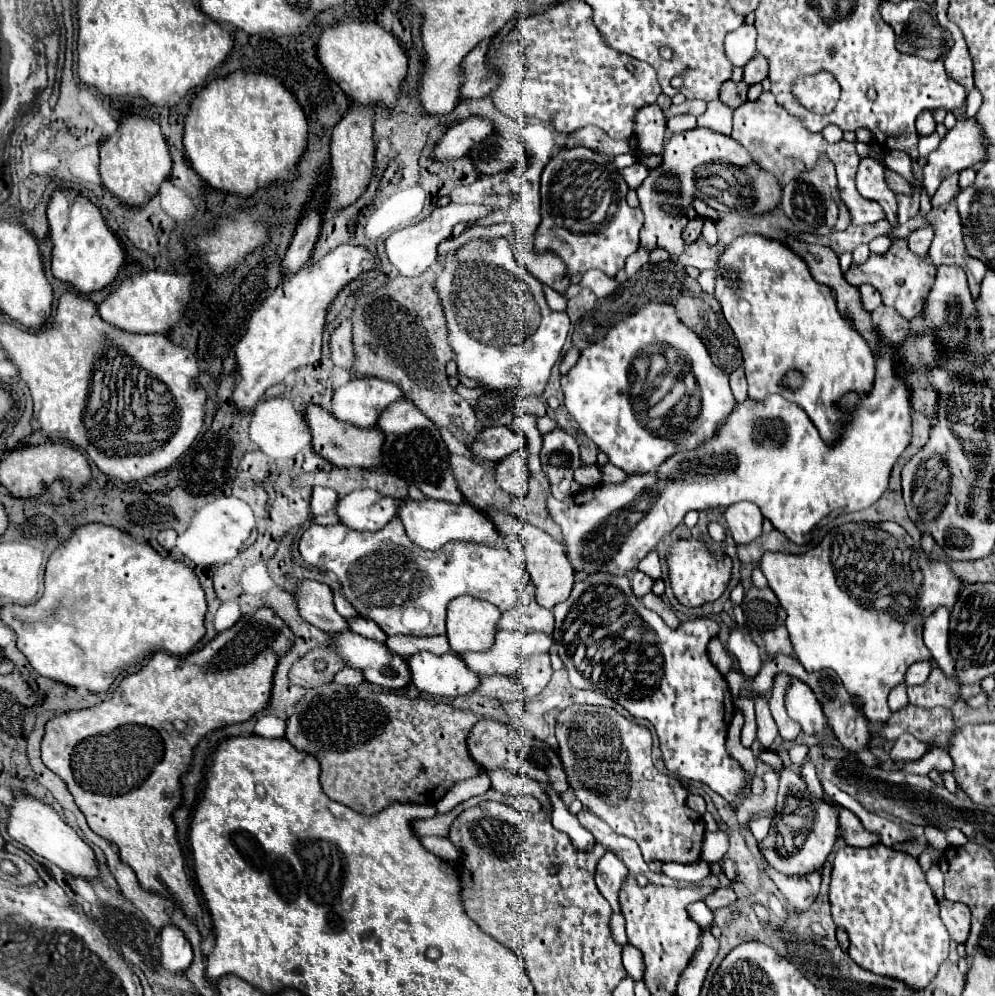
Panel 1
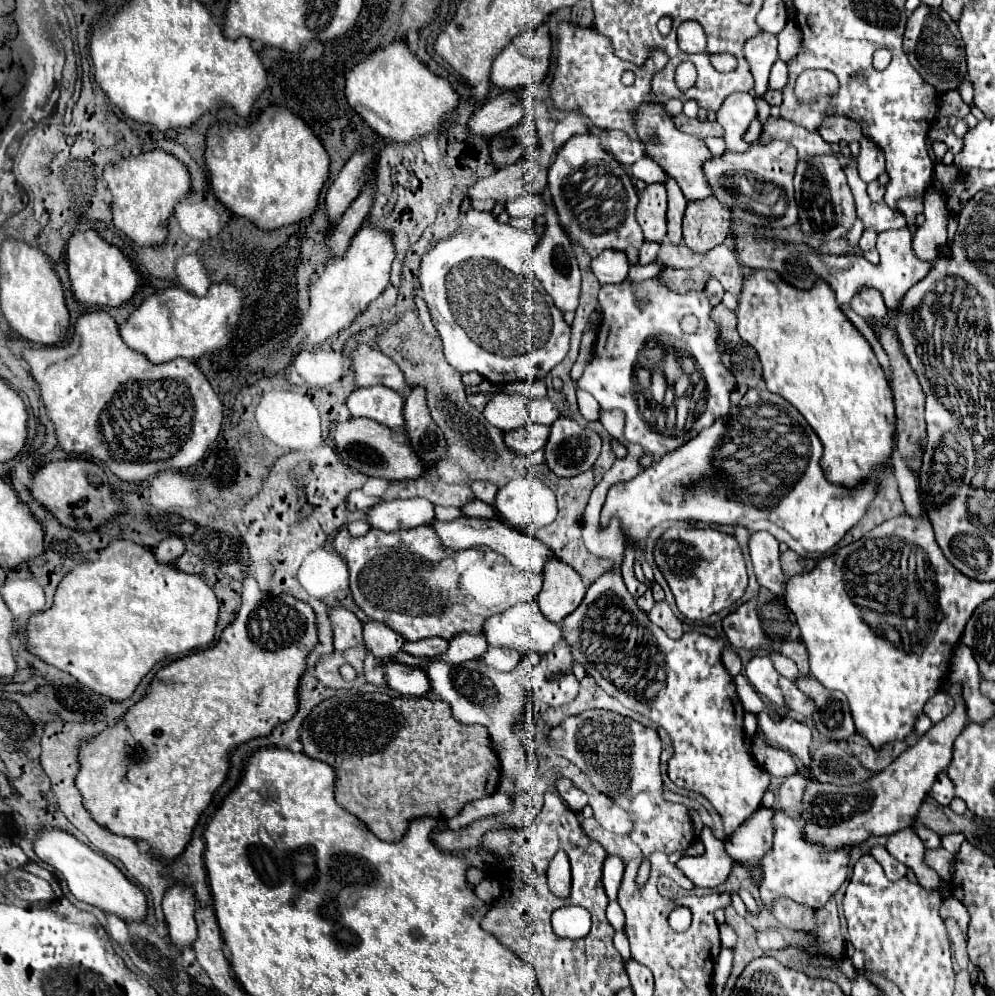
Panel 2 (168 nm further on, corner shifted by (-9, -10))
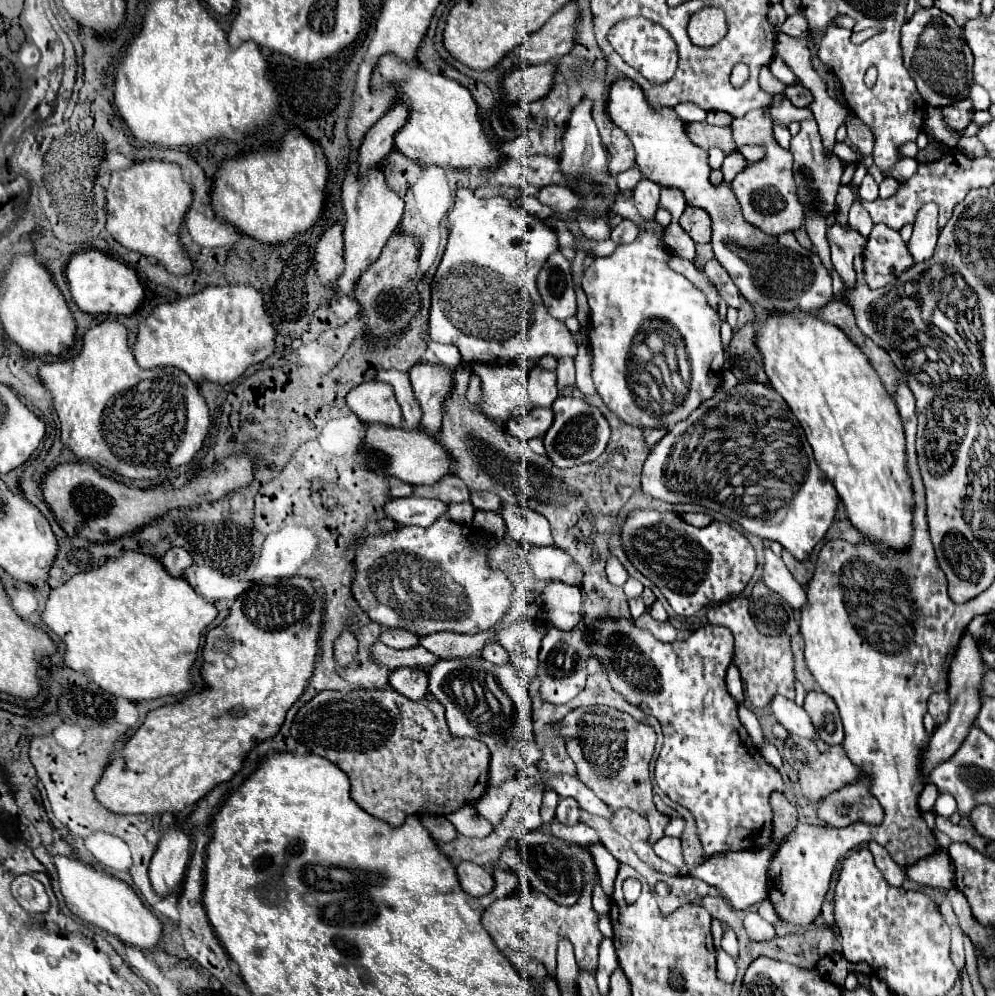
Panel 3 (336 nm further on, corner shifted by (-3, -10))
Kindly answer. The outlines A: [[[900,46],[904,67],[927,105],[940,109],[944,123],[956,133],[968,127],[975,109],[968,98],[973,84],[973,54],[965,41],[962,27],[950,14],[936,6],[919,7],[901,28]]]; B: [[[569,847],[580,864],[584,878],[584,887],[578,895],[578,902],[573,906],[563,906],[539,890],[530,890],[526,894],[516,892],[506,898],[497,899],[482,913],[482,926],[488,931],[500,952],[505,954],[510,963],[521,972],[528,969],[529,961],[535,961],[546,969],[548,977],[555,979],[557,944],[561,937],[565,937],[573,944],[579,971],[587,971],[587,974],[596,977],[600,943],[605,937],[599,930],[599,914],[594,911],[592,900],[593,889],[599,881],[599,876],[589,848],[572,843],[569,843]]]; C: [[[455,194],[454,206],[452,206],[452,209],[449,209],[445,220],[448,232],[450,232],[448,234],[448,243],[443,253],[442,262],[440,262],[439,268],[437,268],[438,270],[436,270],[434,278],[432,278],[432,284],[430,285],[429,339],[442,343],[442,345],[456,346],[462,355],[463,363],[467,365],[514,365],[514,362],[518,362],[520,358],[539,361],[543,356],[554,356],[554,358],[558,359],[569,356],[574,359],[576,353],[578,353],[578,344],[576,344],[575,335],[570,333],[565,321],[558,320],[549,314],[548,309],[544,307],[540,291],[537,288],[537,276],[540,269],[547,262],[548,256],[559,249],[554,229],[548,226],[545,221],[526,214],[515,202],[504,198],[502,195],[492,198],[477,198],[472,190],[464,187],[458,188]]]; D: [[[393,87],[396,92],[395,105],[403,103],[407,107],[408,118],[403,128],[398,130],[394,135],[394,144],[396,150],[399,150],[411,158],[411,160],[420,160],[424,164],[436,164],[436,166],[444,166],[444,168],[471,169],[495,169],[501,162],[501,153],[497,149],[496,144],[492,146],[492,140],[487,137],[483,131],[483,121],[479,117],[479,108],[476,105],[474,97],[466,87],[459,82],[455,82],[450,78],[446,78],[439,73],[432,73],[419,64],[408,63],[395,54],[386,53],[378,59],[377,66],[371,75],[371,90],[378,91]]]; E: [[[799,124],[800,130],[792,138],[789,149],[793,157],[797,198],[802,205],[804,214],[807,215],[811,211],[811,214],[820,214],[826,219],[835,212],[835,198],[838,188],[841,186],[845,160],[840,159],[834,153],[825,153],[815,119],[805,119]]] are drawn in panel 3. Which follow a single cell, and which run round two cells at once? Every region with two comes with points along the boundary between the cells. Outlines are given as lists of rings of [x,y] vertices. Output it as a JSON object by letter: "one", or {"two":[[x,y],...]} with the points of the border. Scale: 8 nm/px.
{"A":{"two":[[967,97],[953,102],[939,108]]},"B":"one","C":"one","D":"one","E":"one"}

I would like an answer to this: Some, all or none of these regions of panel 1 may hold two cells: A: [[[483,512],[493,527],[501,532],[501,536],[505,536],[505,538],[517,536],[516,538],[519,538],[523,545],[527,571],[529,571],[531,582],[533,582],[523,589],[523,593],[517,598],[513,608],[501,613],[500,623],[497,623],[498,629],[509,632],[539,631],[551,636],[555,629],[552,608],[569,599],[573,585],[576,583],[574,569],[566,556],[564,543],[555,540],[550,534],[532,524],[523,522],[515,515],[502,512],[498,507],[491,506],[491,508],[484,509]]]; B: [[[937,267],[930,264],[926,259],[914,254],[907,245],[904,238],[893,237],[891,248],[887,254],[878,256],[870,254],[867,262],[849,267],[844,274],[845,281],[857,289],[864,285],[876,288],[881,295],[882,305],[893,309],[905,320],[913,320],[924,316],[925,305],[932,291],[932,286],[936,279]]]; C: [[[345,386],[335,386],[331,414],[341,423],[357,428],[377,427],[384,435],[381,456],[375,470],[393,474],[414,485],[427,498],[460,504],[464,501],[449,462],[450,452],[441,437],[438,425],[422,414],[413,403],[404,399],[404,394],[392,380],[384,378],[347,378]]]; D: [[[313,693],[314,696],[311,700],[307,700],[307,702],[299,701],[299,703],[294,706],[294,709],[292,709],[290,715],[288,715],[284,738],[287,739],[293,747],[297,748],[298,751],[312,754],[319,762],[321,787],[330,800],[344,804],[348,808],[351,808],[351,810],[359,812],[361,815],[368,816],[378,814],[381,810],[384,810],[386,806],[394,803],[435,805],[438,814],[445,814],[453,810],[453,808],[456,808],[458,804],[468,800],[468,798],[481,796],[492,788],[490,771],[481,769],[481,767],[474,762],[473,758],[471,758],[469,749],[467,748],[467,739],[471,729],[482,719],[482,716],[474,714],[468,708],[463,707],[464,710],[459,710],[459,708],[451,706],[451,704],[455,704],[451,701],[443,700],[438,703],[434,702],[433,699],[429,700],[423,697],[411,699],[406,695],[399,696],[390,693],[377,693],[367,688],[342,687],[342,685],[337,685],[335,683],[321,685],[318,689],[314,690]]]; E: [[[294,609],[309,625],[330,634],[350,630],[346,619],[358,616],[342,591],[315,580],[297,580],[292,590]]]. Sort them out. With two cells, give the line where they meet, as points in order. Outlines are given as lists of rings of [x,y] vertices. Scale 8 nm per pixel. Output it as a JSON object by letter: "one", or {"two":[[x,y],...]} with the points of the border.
{"A":{"two":[[532,584],[535,586],[536,601],[542,607],[551,610]]},"B":"one","C":{"two":[[404,400],[391,403],[378,416],[375,423],[376,426]]},"D":{"two":[[482,769],[471,777],[457,781],[435,805]]},"E":{"two":[[333,590],[333,606],[345,619]]}}

